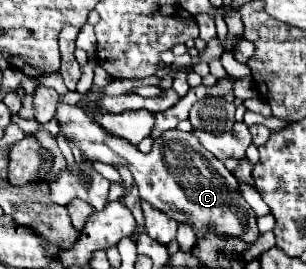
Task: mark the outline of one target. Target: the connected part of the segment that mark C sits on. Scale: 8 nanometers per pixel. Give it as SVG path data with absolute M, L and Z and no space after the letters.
M57 104L55 118L59 124L59 132L65 136L71 148L77 148L91 162L105 162L111 166L125 166L131 170L139 194L143 200L151 202L159 210L165 210L177 222L191 222L195 226L195 236L201 236L205 230L217 230L219 234L237 234L245 238L245 242L255 242L259 238L257 216L251 206L239 194L237 178L213 156L205 150L191 132L173 130L173 166L167 158L169 142L165 138L157 138L151 152L143 154L125 138L109 134L103 126L93 122L79 106L73 104Z

